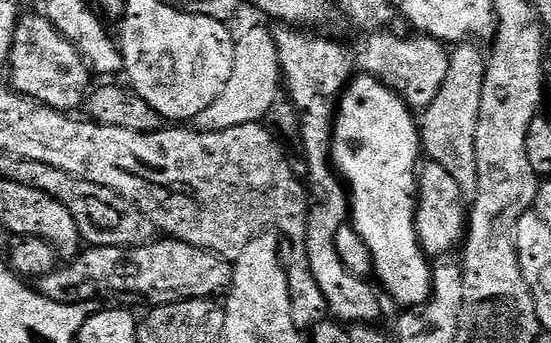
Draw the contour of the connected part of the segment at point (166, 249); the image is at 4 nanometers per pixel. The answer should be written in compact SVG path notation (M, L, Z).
M160 236L153 241L143 242L141 246L88 246L81 249L75 258L57 265L46 277L39 279L38 293L55 302L73 304L88 304L91 298L104 298L107 294L125 294L128 298L141 298L148 302L149 307L199 298L216 300L227 295L232 287L232 268L233 263L229 259L214 252L194 248L194 244L186 244L177 238Z

